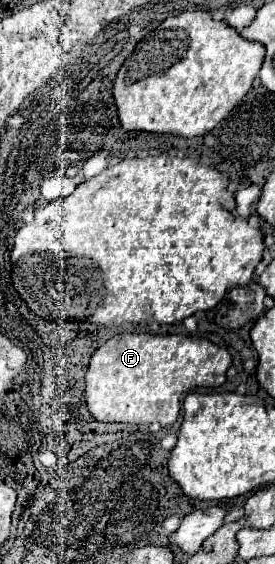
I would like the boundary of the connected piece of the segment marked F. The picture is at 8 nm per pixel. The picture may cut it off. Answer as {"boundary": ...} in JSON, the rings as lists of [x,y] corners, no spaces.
{"boundary":[[[139,332],[139,334],[117,334],[113,338],[109,338],[103,346],[99,346],[95,350],[95,354],[91,356],[91,362],[89,362],[89,368],[87,368],[87,374],[85,374],[85,394],[87,394],[87,408],[89,412],[95,416],[95,420],[99,422],[129,422],[129,424],[153,424],[153,422],[159,422],[161,426],[171,426],[177,418],[179,418],[179,404],[181,404],[181,398],[195,390],[195,388],[217,388],[225,382],[227,378],[227,370],[231,366],[231,354],[223,348],[219,348],[217,344],[213,344],[211,340],[207,338],[201,338],[201,336],[183,336],[183,334],[177,334],[177,336],[159,336],[159,334],[149,334],[149,332]]]}

